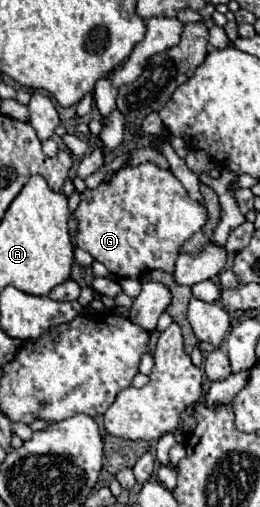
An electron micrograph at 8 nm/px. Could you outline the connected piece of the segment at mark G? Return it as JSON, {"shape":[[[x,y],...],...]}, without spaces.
{"shape":[[[152,162],[126,166],[98,188],[86,188],[80,194],[80,204],[72,216],[78,222],[74,246],[90,252],[94,260],[102,262],[118,278],[140,278],[140,274],[156,269],[172,274],[180,246],[208,222],[206,206],[192,200],[170,170],[162,170]]]}

